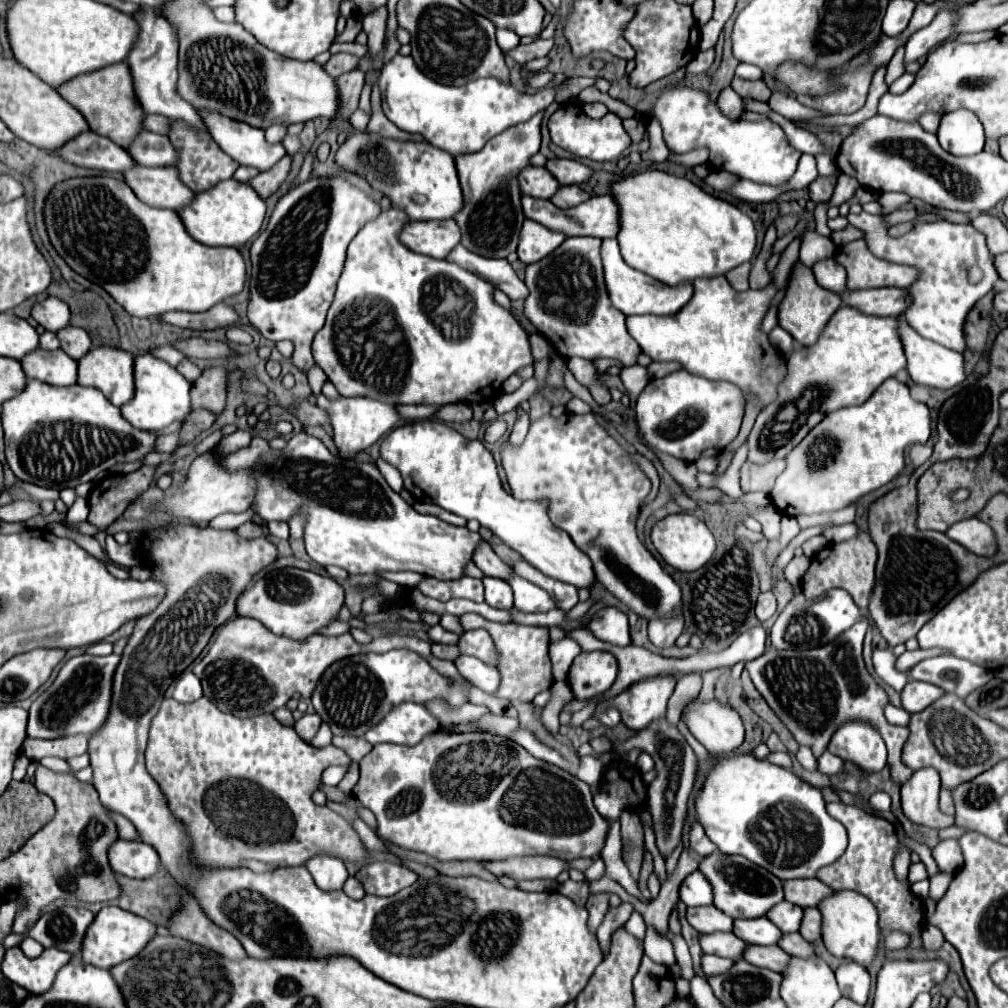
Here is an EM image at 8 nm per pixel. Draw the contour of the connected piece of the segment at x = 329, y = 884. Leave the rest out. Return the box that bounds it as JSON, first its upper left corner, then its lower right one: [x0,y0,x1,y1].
[306,856,348,890]

